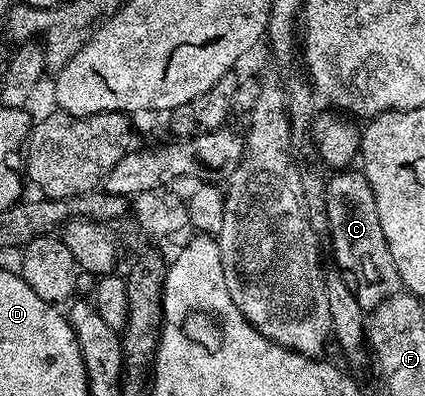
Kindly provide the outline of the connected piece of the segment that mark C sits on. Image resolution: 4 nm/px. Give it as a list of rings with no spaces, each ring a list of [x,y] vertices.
[[[342,168],[331,173],[326,184],[326,196],[330,241],[332,249],[334,248],[338,256],[337,269],[345,275],[346,282],[362,309],[372,312],[379,304],[387,302],[393,294],[403,289],[400,272],[396,272],[396,264],[392,260],[392,252],[388,252],[388,240],[384,240],[384,228],[380,228],[380,212],[376,212],[376,196],[372,196],[372,188],[365,173],[358,171],[357,174],[354,168]]]

